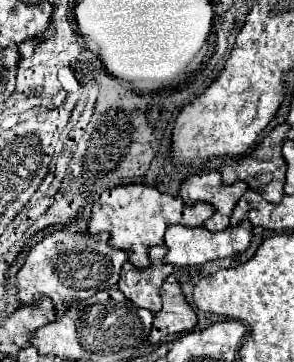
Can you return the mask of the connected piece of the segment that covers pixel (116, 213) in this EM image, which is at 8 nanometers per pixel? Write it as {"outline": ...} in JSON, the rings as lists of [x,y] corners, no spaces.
{"outline":[[[119,185],[105,189],[101,197],[91,207],[91,217],[87,225],[87,233],[97,235],[99,231],[109,233],[109,245],[131,251],[131,263],[135,267],[147,267],[149,255],[147,249],[153,245],[163,245],[163,233],[169,225],[187,225],[187,227],[201,227],[205,219],[213,215],[213,207],[207,203],[183,203],[181,197],[171,197],[167,193],[159,193],[147,185]]]}

